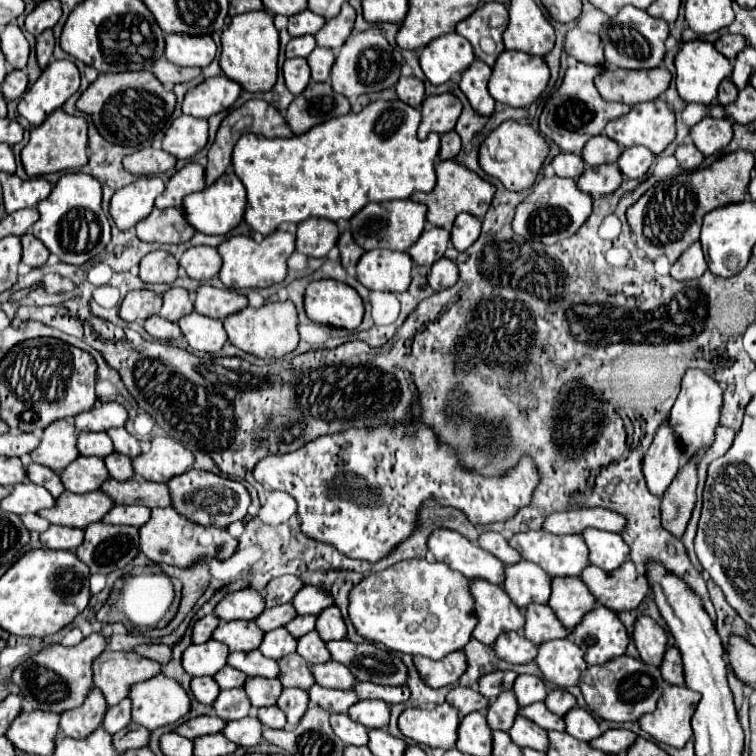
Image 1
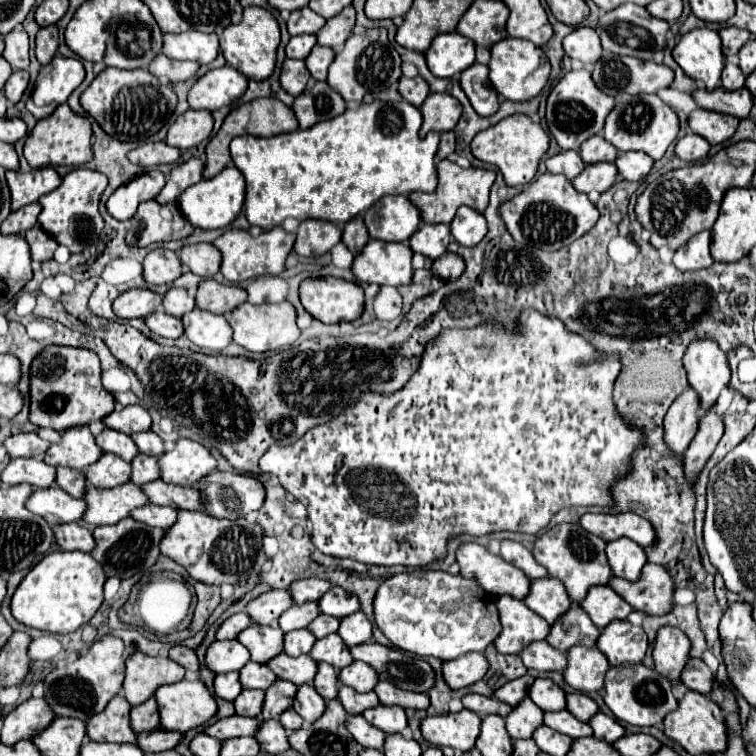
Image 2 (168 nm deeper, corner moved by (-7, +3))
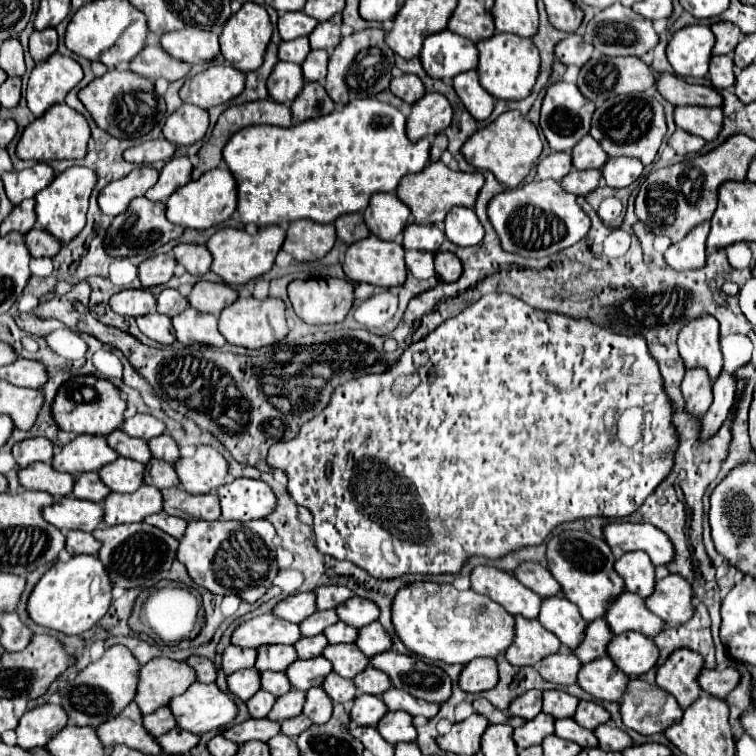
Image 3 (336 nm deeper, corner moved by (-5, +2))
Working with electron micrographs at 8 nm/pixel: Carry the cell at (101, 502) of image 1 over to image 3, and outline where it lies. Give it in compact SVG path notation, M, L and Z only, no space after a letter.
M142 485L134 493L110 493L104 499L104 523L136 523L144 521L146 515L158 513L162 509L162 495L156 487Z

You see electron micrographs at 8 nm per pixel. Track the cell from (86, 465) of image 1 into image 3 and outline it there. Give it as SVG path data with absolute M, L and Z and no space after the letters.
M118 457L116 461L104 465L104 469L98 471L104 485L110 491L118 491L118 493L136 491L142 485L142 473L144 473L144 465L126 457Z

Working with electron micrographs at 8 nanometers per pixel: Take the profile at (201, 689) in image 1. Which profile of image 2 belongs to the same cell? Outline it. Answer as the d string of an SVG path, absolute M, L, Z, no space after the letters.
M228 672L228 674L216 674L214 680L214 688L216 688L216 696L234 702L238 698L238 694L242 692L242 684L240 684L240 674L238 672Z

